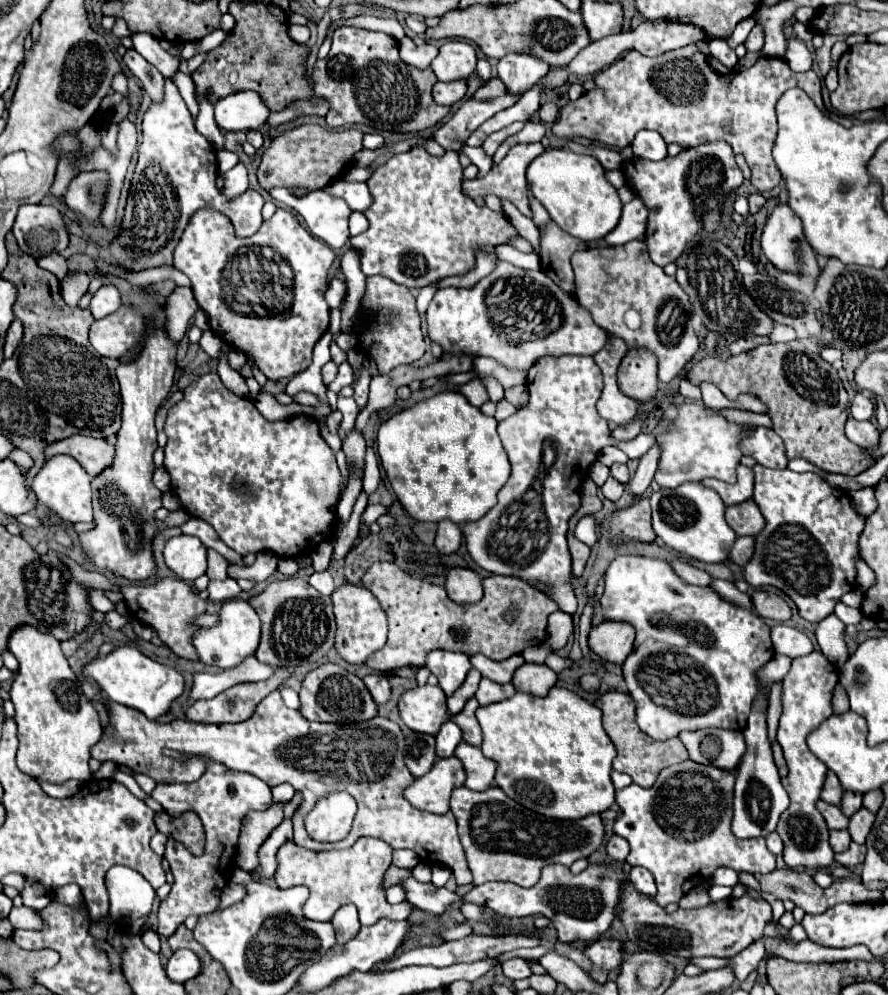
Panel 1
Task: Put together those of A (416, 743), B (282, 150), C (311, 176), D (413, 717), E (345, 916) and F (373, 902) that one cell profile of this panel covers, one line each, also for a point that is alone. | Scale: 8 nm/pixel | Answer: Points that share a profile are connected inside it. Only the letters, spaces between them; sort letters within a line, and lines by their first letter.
A
B C
D
E
F

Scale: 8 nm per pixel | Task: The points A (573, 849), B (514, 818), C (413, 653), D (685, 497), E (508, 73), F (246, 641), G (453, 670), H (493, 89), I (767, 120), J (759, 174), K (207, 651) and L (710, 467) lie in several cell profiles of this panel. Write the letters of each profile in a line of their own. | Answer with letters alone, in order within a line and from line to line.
A B
C
D
E
F K
G
H
I J
L

